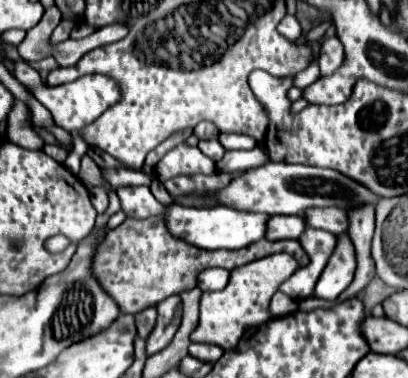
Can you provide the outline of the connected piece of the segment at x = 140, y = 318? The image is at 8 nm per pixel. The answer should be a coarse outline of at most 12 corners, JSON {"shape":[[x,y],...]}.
{"shape":[[156,308],[136,316],[138,336],[146,340],[156,322]]}

